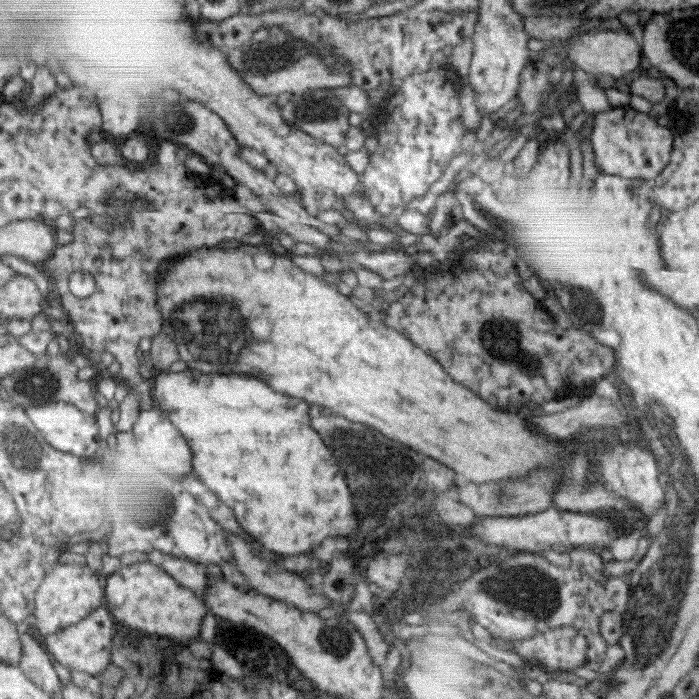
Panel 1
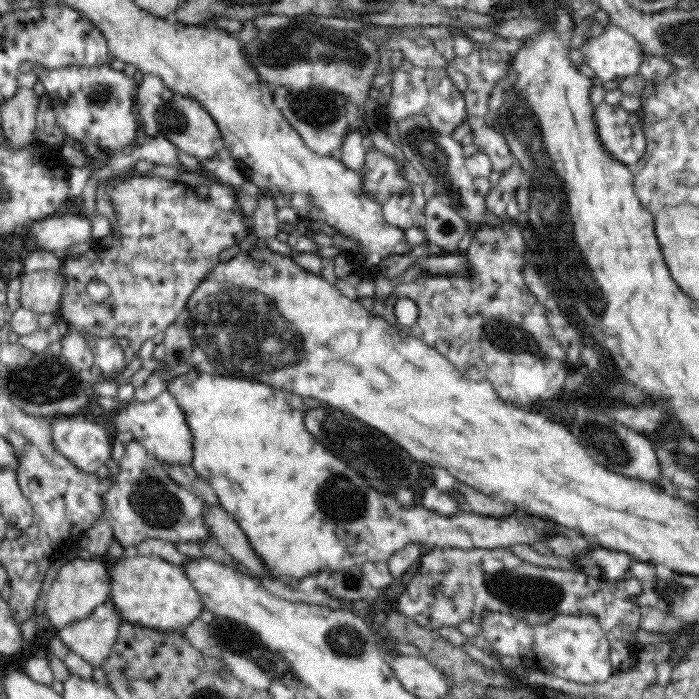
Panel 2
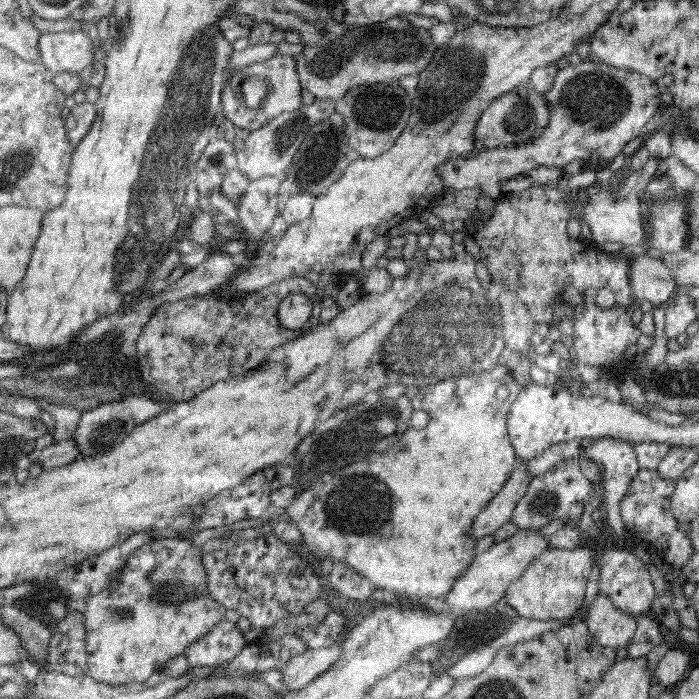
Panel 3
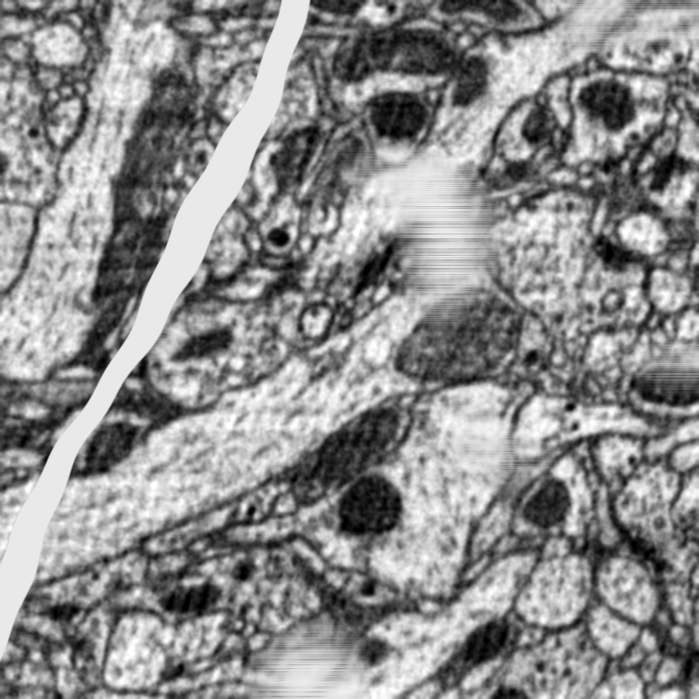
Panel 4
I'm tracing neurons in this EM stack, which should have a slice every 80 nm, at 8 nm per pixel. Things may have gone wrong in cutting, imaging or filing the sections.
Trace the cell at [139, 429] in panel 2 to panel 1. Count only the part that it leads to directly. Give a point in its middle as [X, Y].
[158, 443]

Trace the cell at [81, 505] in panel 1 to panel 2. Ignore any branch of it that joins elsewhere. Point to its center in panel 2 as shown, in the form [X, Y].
[64, 501]

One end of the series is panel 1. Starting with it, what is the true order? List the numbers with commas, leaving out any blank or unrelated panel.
1, 2, 4, 3

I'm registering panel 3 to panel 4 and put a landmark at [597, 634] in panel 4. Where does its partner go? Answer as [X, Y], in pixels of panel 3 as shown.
[594, 633]

